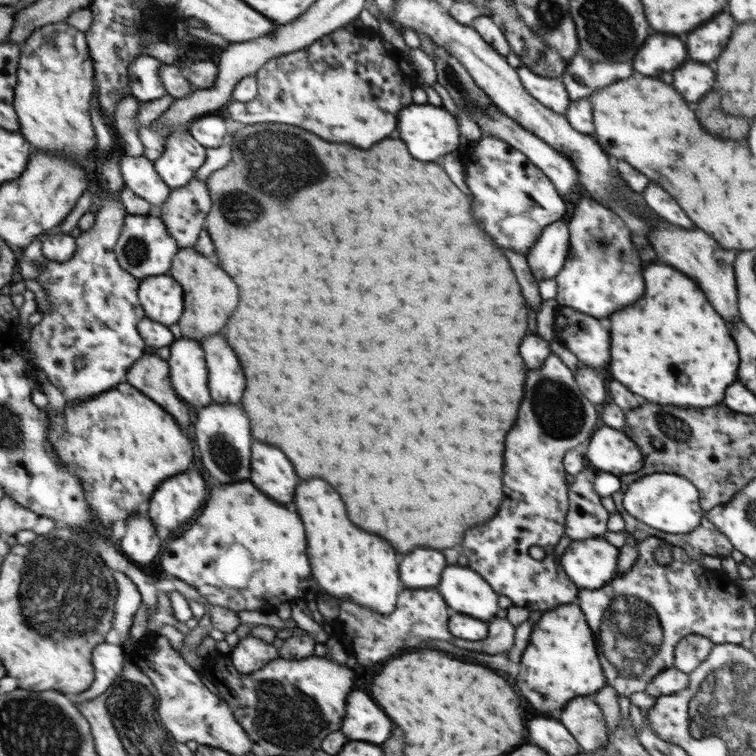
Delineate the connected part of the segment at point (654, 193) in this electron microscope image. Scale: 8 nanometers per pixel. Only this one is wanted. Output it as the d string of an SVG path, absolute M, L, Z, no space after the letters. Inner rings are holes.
M650 182L641 194L647 206L667 222L684 228L696 228L694 222L684 214L684 209L677 200L674 200L674 197L661 185Z

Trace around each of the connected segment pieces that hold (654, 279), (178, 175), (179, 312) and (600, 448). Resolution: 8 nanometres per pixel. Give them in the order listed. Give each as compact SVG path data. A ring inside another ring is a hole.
M650 264L646 268L646 296L642 300L638 300L638 304L634 304L634 308L624 308L622 312L616 312L610 318L610 332L614 332L614 360L610 360L610 372L614 376L614 380L622 382L628 390L632 390L634 394L640 394L644 398L648 398L650 402L658 402L658 404L674 404L674 406L692 406L692 408L710 408L718 406L725 401L724 392L726 388L736 380L736 370L738 370L738 347L736 342L730 336L730 330L726 326L726 322L718 316L718 312L710 306L710 302L706 300L706 296L702 294L702 290L696 286L694 280L686 278L682 272L674 270L672 266L660 266L660 264Z
M176 130L169 136L165 154L155 163L164 180L173 189L179 189L197 178L198 171L208 162L211 152L192 132Z
M172 275L149 276L141 281L141 301L152 320L170 327L180 324L186 310L186 293Z
M602 425L583 450L596 472L607 472L621 477L638 472L645 464L644 453L622 430Z

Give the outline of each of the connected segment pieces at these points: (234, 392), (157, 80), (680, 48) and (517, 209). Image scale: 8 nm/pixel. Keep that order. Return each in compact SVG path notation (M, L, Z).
M210 336L204 344L210 360L210 386L216 402L242 404L248 378L240 356L224 336Z
M144 55L134 62L131 68L133 95L142 103L155 101L170 94L161 77L161 68L166 64L158 58Z
M654 34L646 44L642 46L642 52L638 52L632 60L633 69L644 76L660 76L662 72L670 72L682 65L688 52L680 38L672 38L666 34Z
M484 135L474 148L470 160L466 162L466 168L468 168L468 184L474 196L474 218L488 236L492 236L494 240L498 240L498 244L502 244L502 248L511 248L528 256L530 248L534 247L545 228L567 214L564 200L560 198L553 181L544 176L545 172L529 157L524 156L520 149L514 148L498 137Z

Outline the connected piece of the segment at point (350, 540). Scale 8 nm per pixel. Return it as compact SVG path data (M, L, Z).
M302 480L296 508L306 526L312 576L320 588L337 599L342 598L340 602L352 601L364 608L380 610L380 614L390 614L404 586L398 576L396 552L388 540L356 528L348 520L338 492L324 480Z

